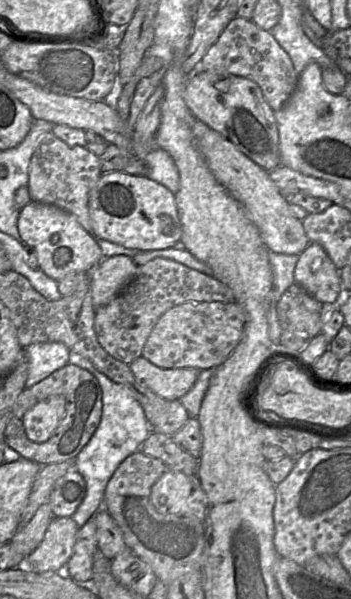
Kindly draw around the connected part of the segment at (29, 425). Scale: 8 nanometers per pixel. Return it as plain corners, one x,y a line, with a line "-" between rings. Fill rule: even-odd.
49,396
38,402
24,417
28,437
36,442
46,440
64,415
65,400
62,396

